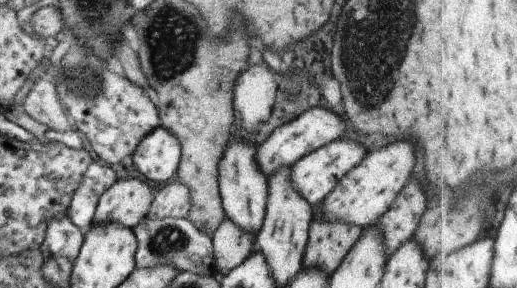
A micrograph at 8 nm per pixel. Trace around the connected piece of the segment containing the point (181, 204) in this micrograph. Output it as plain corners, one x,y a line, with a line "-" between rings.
176,179
173,182
167,182
163,188
155,190
144,219
159,220
167,217
185,219
190,206
188,186

